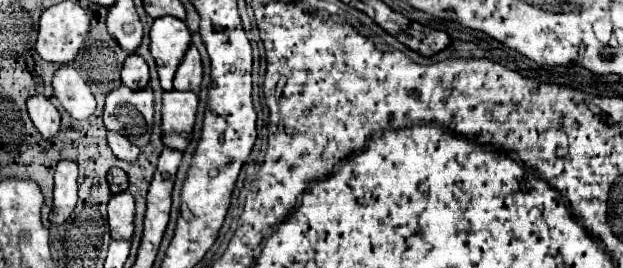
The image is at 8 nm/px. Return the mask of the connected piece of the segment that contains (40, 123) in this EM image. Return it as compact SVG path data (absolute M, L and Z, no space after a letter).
M44 95L28 97L26 105L28 105L28 113L30 113L30 119L32 119L34 127L42 133L42 137L52 139L60 129L60 113L58 113L58 109Z

